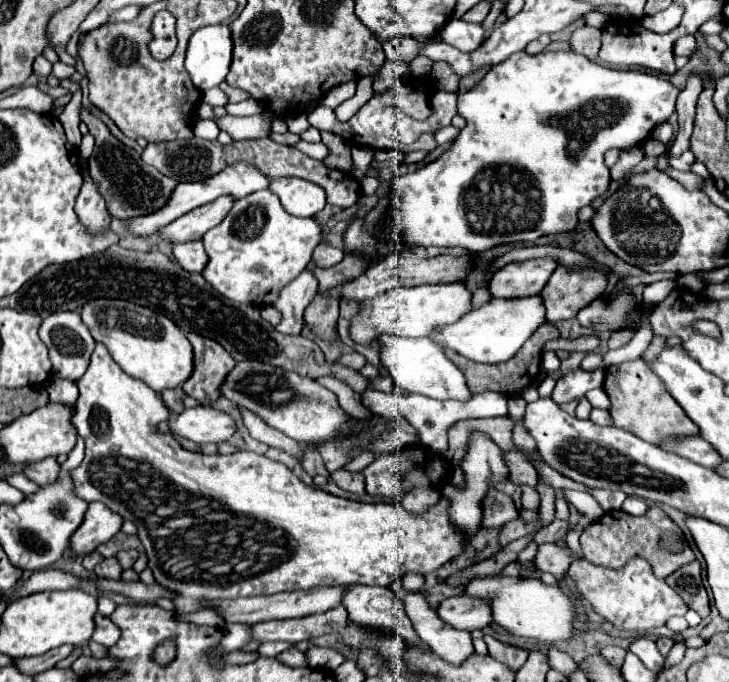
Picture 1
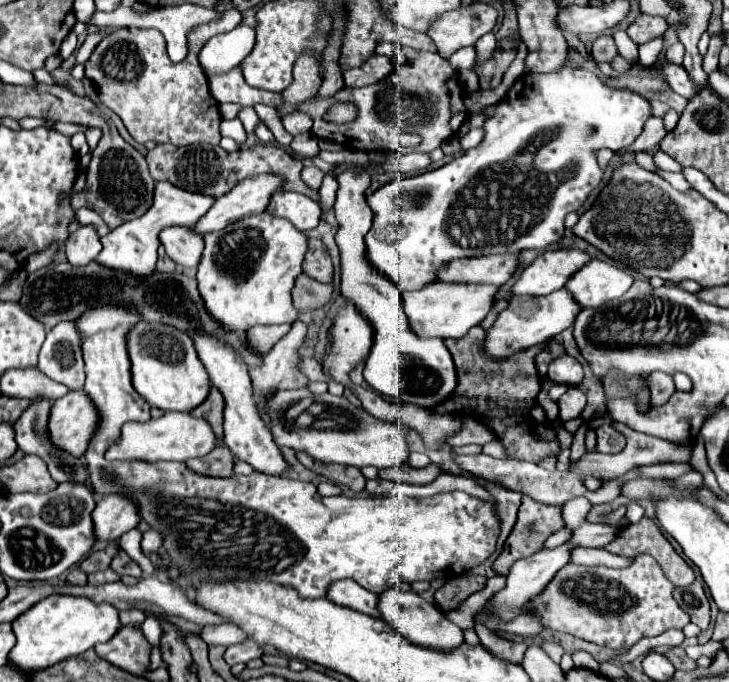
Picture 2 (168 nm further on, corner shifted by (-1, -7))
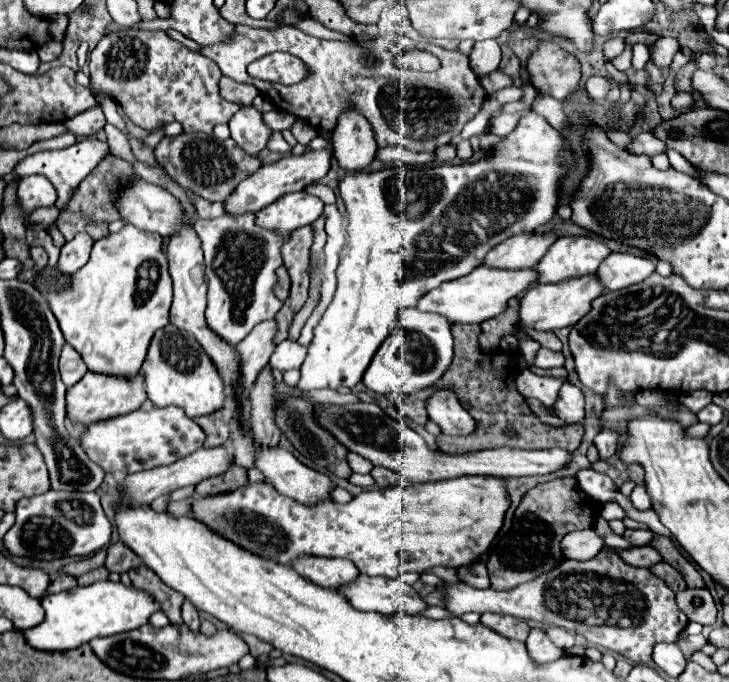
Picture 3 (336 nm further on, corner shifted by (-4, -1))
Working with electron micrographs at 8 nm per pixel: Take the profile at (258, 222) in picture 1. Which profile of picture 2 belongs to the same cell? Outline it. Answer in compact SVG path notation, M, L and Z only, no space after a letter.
M261 212L219 232L203 234L203 240L205 252L197 268L199 292L207 312L223 322L227 330L241 332L255 324L291 324L299 316L291 302L291 290L309 250L305 232L291 226L287 218Z

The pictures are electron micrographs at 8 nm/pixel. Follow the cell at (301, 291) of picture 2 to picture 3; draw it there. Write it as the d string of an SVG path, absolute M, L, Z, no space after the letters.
M278 268L278 282L276 282L276 296L280 300L284 300L288 296L288 290L290 290L290 276L288 276L288 270L286 268Z

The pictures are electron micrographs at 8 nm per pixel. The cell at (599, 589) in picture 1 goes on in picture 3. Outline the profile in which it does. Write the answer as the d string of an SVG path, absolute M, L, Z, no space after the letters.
M602 548L594 558L584 562L564 560L548 574L520 584L514 590L476 590L468 584L456 582L446 586L442 594L444 610L452 616L462 616L466 612L496 612L536 620L546 626L560 626L570 632L574 630L588 642L614 650L636 664L648 664L658 642L678 642L680 632L688 626L688 618L676 606L674 592L666 582L654 576L650 568L626 564L612 548Z

